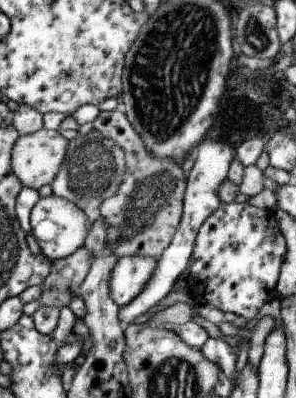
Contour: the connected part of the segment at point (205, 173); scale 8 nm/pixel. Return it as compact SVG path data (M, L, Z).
M206 138L198 145L194 165L187 178L183 199L183 214L173 235L170 245L158 258L156 269L146 287L128 304L119 308L119 320L126 328L139 315L146 313L150 307L164 299L180 275L185 274L194 249L195 239L200 226L222 205L219 198L219 187L227 179L230 164L235 158L235 149L226 140Z

